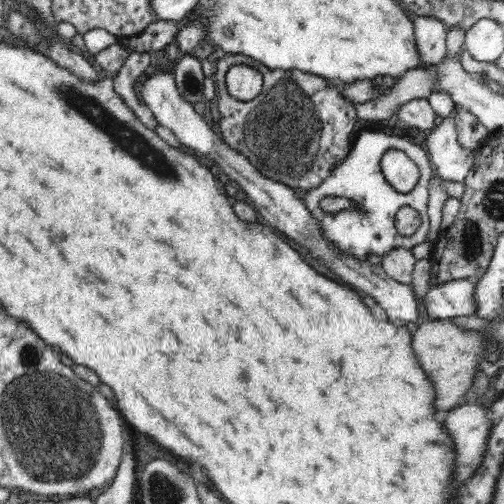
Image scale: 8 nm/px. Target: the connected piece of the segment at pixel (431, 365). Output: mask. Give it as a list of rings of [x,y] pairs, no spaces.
[[[430,317],[422,322],[413,335],[413,349],[419,358],[424,372],[433,380],[438,396],[438,410],[452,410],[460,405],[460,400],[472,388],[474,374],[480,370],[480,362],[490,362],[500,358],[500,348],[486,336],[484,331],[462,328],[451,319],[438,319]]]

